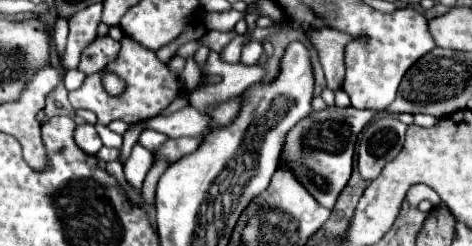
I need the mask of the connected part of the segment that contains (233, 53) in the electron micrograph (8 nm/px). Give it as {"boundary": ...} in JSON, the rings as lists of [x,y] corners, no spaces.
{"boundary":[[[236,36],[228,46],[224,46],[224,50],[220,52],[220,60],[228,62],[228,64],[238,64],[242,44],[244,44],[244,36]]]}

